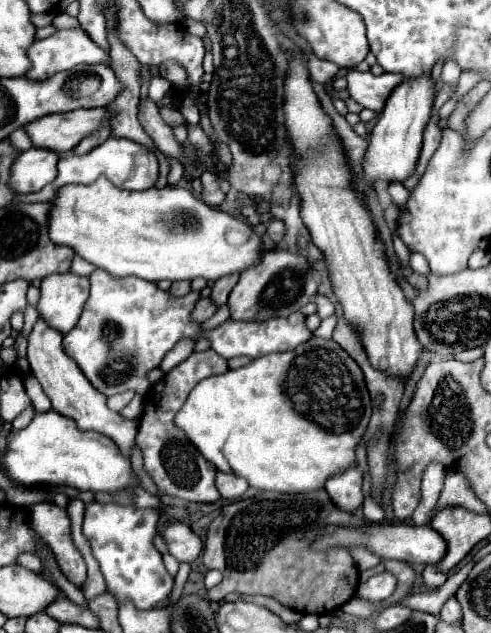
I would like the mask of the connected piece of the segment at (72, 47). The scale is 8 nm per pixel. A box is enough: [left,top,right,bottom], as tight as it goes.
[27,26,109,80]

